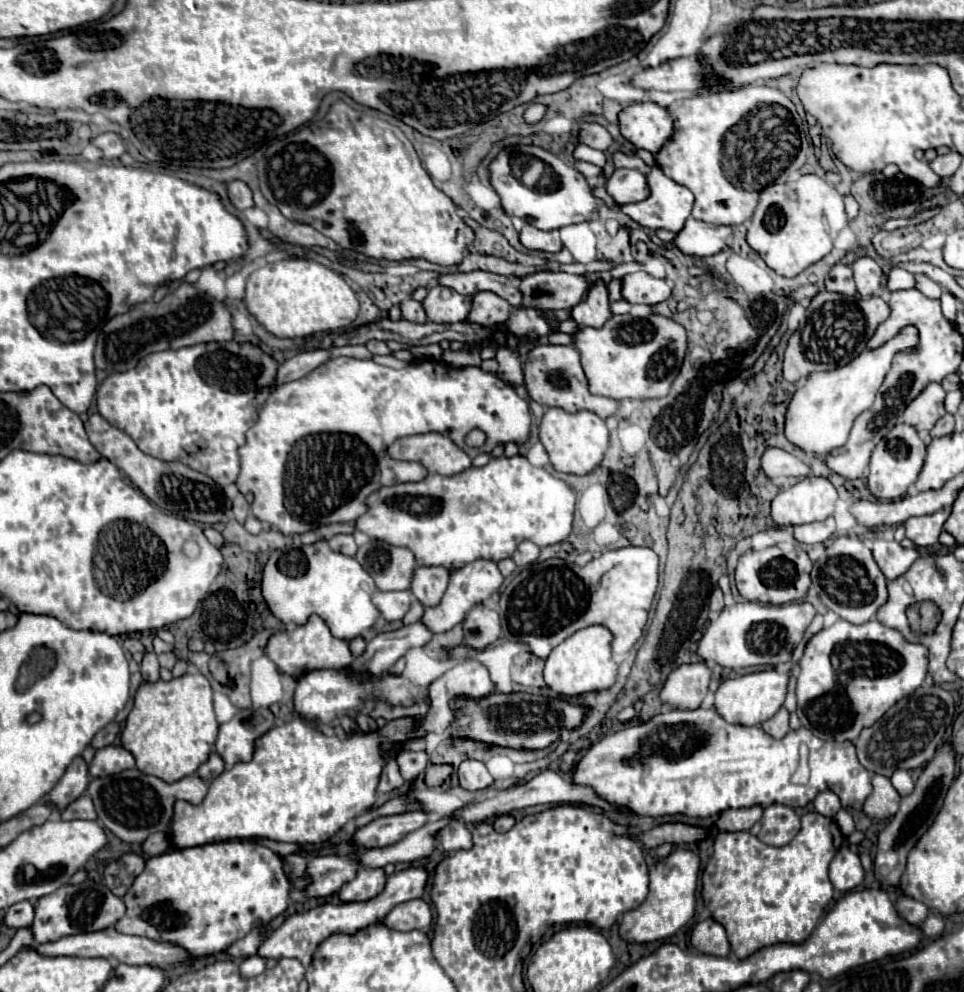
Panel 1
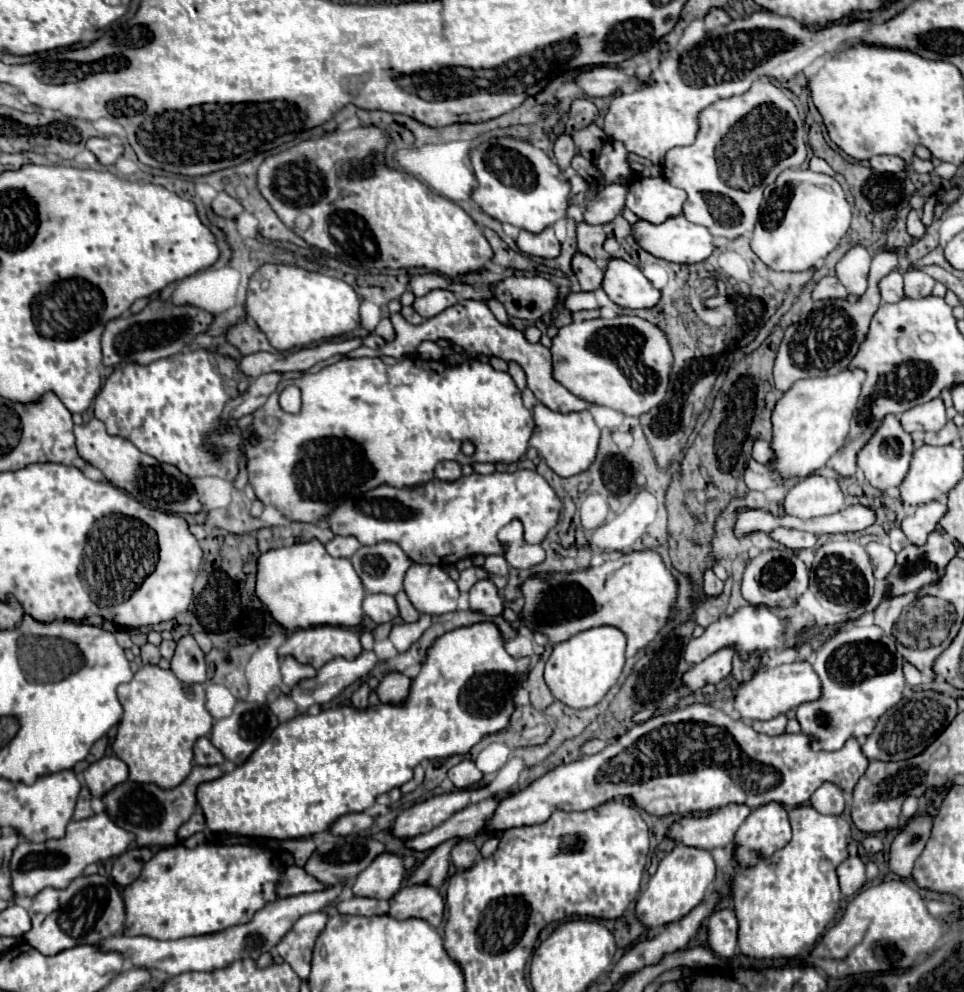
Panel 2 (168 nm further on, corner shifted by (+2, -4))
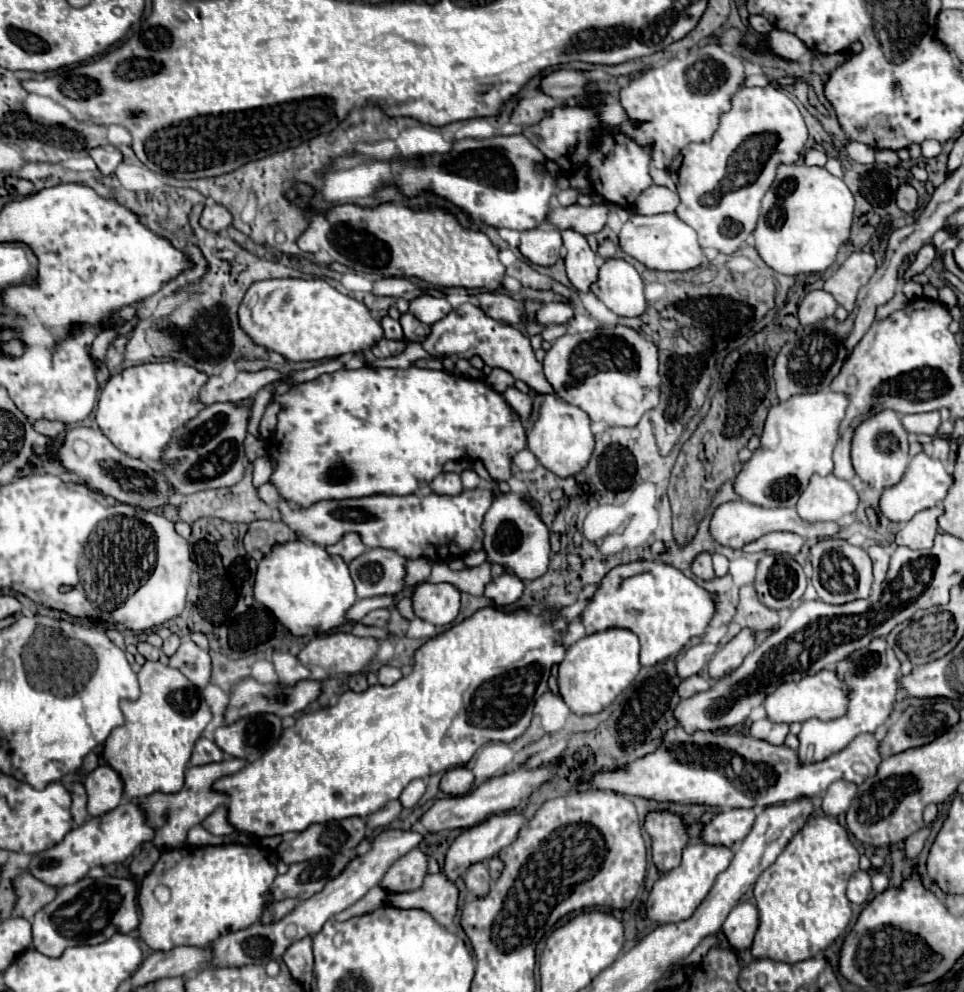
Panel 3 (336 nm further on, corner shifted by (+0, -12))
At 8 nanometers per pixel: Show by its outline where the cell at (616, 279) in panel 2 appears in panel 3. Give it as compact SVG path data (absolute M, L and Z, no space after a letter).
M608 258L590 290L618 316L642 316L646 310L642 278L626 260Z

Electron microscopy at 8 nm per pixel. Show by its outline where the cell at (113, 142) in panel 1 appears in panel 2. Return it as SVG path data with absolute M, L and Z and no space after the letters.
M90 138L86 148L98 158L100 164L112 166L124 152L122 144L112 144L108 138Z

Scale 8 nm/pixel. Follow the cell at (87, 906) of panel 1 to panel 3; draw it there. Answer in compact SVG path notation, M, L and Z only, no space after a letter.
M84 876L76 884L62 886L58 896L46 904L32 922L34 948L44 954L58 958L70 946L80 944L102 944L116 932L128 934L138 926L138 884L132 878L90 878Z

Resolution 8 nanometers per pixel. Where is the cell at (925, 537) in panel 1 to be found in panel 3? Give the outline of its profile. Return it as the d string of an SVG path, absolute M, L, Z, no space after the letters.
M942 506L926 508L918 512L910 522L902 524L898 534L896 534L896 544L906 546L906 548L932 548L934 536L938 532L938 516L944 512Z

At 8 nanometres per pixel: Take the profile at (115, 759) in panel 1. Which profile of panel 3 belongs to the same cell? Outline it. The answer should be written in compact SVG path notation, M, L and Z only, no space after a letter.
M106 764L92 770L84 780L88 792L88 814L104 816L112 808L116 808L122 800L122 780L120 776Z

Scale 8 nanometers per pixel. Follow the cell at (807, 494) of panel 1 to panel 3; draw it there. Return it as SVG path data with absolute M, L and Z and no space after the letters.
M814 474L808 488L800 496L796 510L808 522L838 522L840 518L852 514L858 508L858 502L858 492L848 480L840 480L834 474Z

